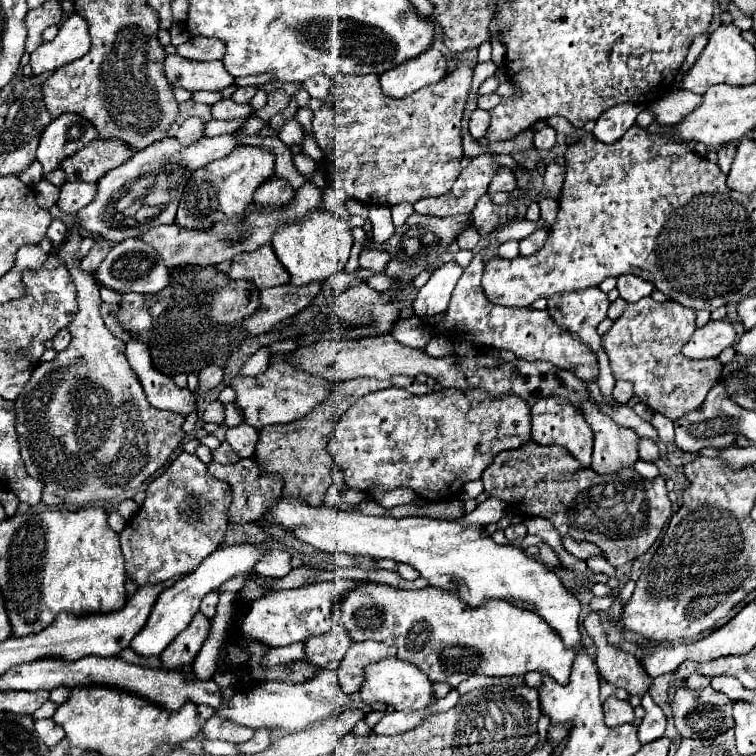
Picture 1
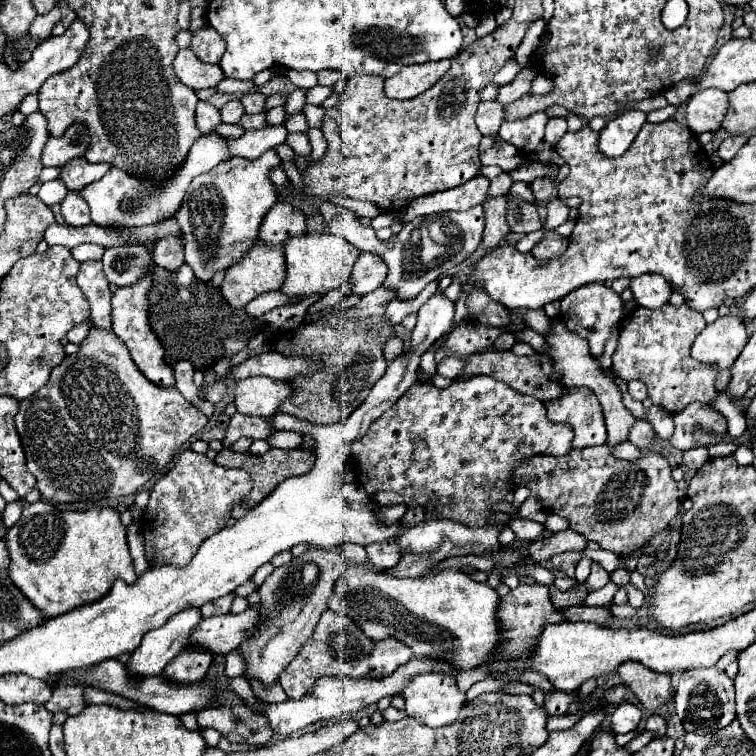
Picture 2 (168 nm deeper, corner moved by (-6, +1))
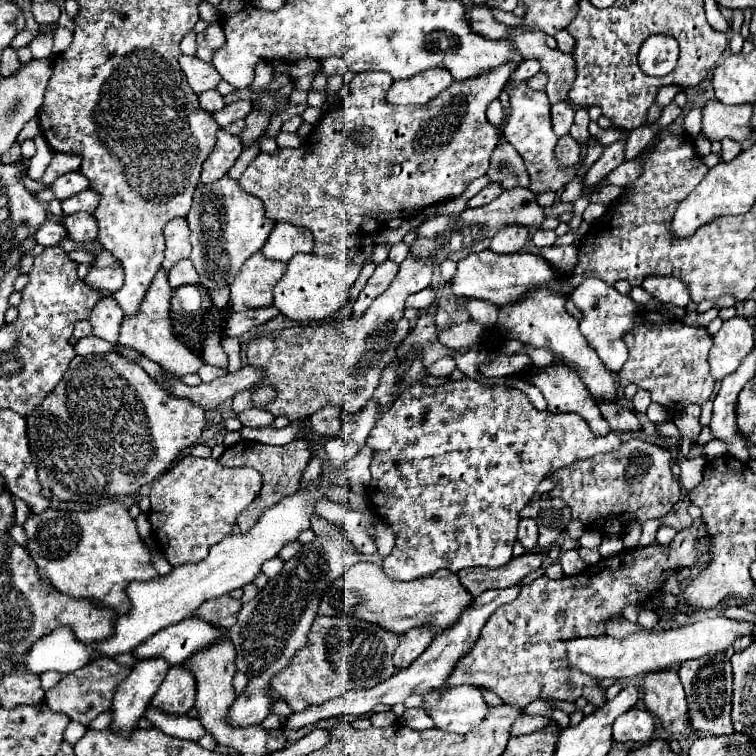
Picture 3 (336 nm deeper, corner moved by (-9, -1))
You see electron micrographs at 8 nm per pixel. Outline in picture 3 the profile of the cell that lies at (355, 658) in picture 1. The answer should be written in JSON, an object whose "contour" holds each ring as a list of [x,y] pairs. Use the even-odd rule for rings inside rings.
{"contour":[[[416,628],[402,636],[400,646],[394,652],[394,666],[406,668],[414,658],[422,654],[422,650],[432,642],[432,628]]]}

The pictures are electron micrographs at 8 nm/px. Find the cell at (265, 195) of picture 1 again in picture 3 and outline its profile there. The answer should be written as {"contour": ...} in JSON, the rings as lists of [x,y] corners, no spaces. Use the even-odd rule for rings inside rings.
{"contour":[[[276,224],[272,234],[268,236],[262,254],[270,260],[282,260],[288,262],[292,254],[298,252],[312,252],[314,238],[308,234],[308,230],[292,224]]]}

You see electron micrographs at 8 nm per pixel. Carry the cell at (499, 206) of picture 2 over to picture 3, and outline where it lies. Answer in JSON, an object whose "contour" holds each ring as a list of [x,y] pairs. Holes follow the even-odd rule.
{"contour":[[[508,224],[496,232],[496,236],[490,242],[490,250],[494,250],[496,254],[510,254],[516,250],[522,250],[526,240],[528,240],[528,228],[526,226]]]}

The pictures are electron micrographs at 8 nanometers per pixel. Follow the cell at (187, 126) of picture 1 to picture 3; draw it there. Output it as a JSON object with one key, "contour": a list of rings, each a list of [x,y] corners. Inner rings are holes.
{"contour":[[[216,90],[202,92],[198,96],[198,100],[200,100],[200,108],[206,110],[206,112],[210,112],[210,114],[214,114],[214,112],[218,112],[218,110],[224,108],[224,98]]]}

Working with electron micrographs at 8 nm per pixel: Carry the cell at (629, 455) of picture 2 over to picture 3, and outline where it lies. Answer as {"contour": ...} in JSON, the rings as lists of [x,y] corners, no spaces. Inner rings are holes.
{"contour":[[[466,378],[466,380],[450,380],[438,388],[432,386],[422,386],[420,382],[410,384],[410,388],[406,388],[400,398],[394,400],[394,404],[390,406],[390,410],[384,412],[384,416],[376,422],[376,426],[372,428],[368,442],[366,442],[374,456],[372,456],[372,464],[370,464],[370,472],[372,472],[372,482],[368,486],[368,502],[370,502],[370,510],[376,516],[386,518],[388,524],[392,524],[394,532],[396,532],[396,546],[390,552],[388,558],[384,558],[382,568],[388,574],[388,578],[394,580],[416,580],[416,578],[424,578],[434,574],[440,568],[448,568],[452,572],[458,572],[462,568],[472,568],[472,566],[484,566],[484,568],[500,568],[504,564],[510,562],[512,558],[512,546],[516,542],[516,526],[520,520],[520,510],[526,506],[526,502],[536,494],[536,486],[554,470],[570,466],[576,460],[584,460],[584,458],[592,458],[596,454],[604,454],[604,452],[612,452],[618,450],[622,440],[610,432],[608,436],[594,436],[588,430],[588,424],[576,416],[576,414],[552,414],[552,412],[540,412],[532,406],[530,398],[518,390],[518,388],[506,388],[506,386],[482,386],[480,382]]]}

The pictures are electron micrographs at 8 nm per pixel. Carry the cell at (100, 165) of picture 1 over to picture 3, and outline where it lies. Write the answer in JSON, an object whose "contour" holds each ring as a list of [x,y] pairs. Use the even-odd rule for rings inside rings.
{"contour":[[[68,172],[60,178],[56,178],[52,184],[52,192],[56,194],[58,200],[66,200],[86,188],[88,188],[88,178],[84,178],[84,174],[80,174],[80,172]]]}

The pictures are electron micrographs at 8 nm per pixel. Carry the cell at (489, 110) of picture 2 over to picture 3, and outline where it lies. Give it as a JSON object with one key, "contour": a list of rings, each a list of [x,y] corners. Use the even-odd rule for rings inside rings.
{"contour":[[[494,100],[494,102],[488,106],[486,116],[488,116],[488,122],[490,122],[494,128],[502,126],[502,122],[504,122],[504,118],[506,118],[506,112],[504,112],[502,102],[500,102],[500,100]]]}

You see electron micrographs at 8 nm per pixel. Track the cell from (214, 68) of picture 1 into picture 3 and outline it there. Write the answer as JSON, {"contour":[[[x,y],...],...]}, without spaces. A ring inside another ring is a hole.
{"contour":[[[180,56],[180,68],[186,74],[186,80],[190,84],[190,88],[196,94],[202,94],[206,90],[212,90],[218,86],[218,82],[222,80],[220,74],[216,72],[216,68],[212,64],[206,64],[202,60],[198,60],[196,56]]]}

